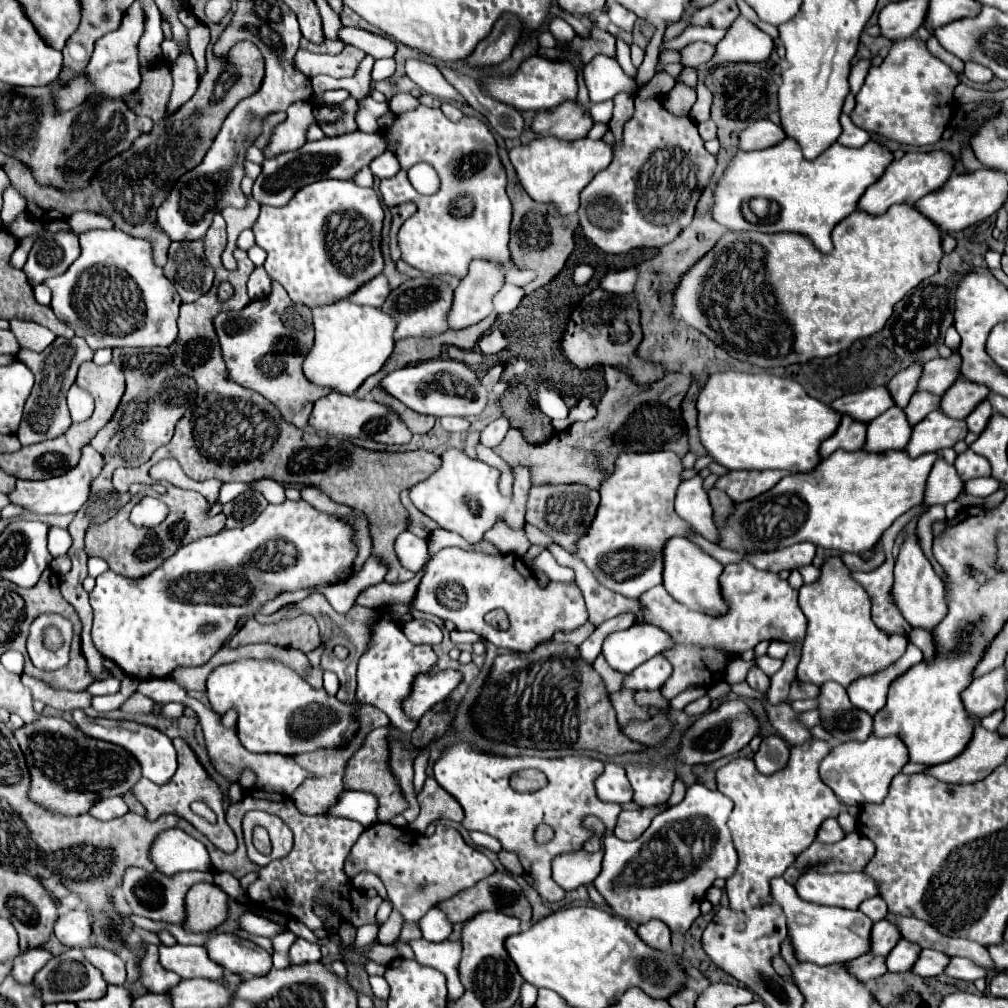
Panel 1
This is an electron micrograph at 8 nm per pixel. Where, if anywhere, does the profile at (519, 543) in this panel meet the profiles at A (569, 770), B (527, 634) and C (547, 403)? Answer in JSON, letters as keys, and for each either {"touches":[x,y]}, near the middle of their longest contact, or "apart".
{"A":"apart","B":{"touches":[511,553]},"C":"apart"}

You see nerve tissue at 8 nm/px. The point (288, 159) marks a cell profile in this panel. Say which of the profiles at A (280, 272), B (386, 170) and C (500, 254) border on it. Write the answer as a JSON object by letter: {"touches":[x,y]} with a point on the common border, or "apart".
{"A":{"touches":[305,186]},"B":{"touches":[376,157]},"C":{"touches":[386,140]}}

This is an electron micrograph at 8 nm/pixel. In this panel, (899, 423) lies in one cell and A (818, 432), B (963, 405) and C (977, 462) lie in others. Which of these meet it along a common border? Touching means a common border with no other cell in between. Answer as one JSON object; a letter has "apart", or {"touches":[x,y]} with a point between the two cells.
{"A":"apart","B":"apart","C":"apart"}

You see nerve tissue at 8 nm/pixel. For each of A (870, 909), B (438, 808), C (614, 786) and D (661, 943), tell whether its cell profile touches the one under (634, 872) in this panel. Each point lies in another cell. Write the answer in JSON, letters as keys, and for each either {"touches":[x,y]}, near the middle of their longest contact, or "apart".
{"A":"apart","B":"apart","C":"apart","D":{"touches":[661,921]}}

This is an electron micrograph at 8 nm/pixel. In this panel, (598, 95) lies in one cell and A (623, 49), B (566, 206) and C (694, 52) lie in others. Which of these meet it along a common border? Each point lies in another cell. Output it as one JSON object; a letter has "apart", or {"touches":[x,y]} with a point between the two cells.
{"A":{"touches":[622,69]},"B":"apart","C":"apart"}

